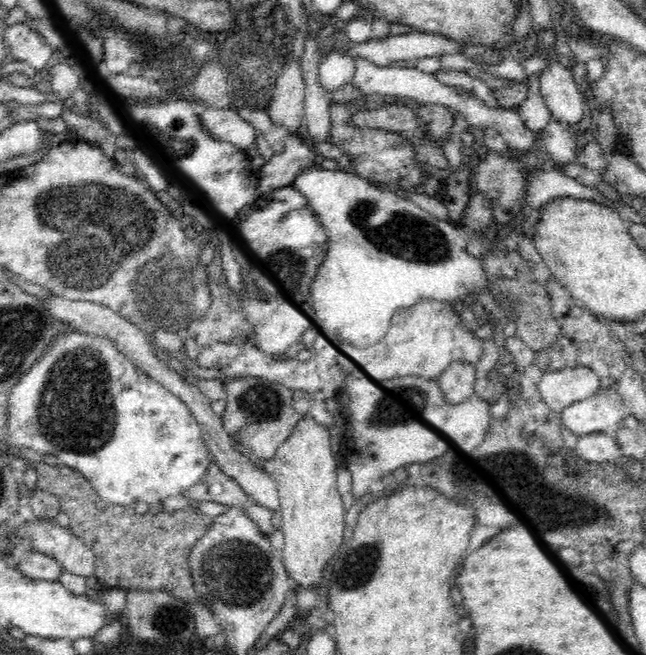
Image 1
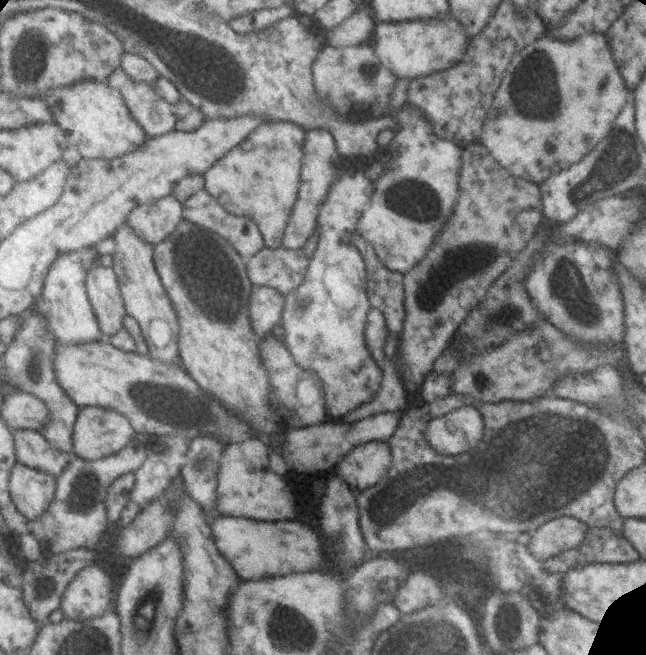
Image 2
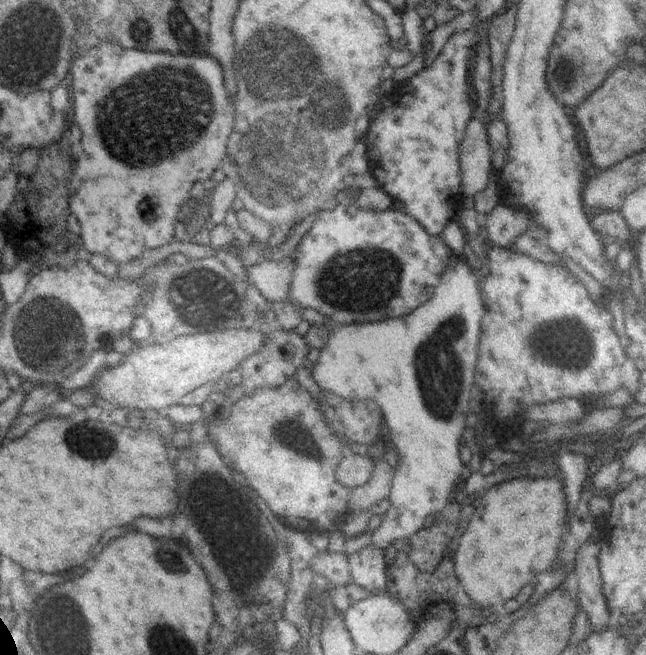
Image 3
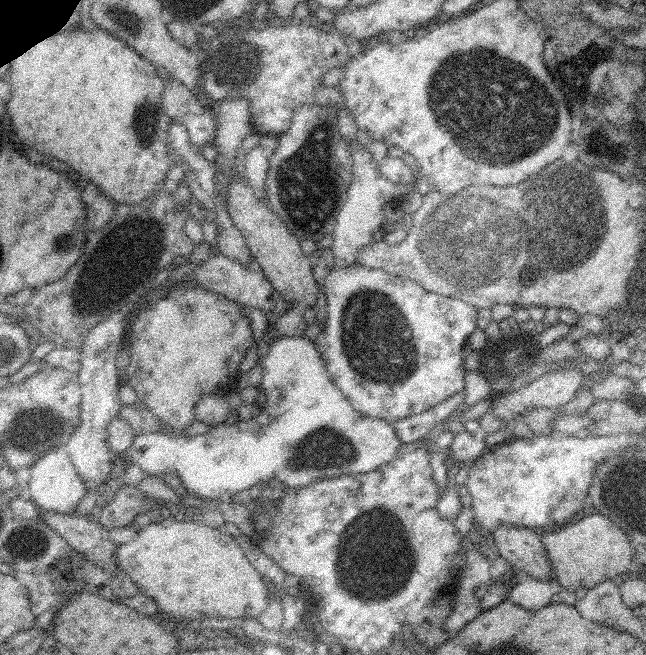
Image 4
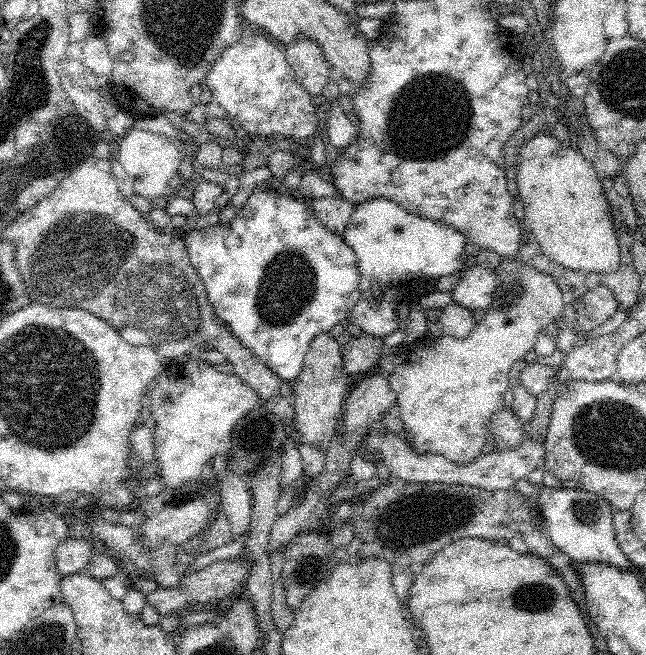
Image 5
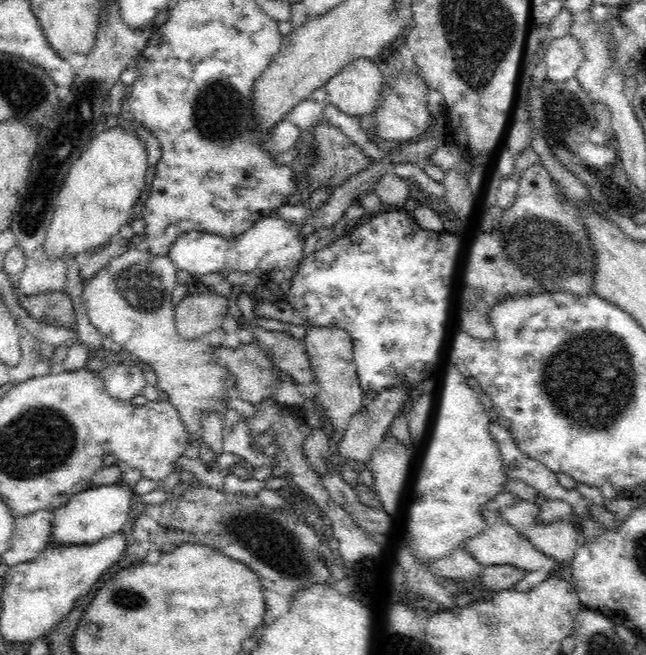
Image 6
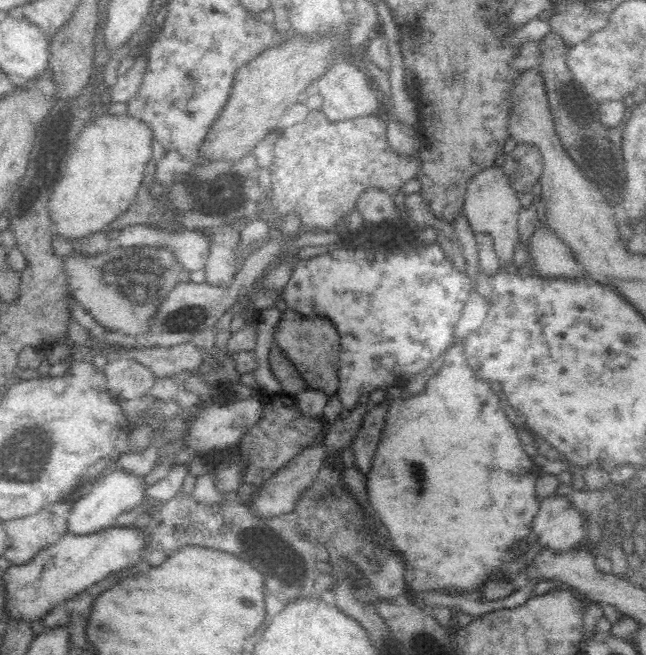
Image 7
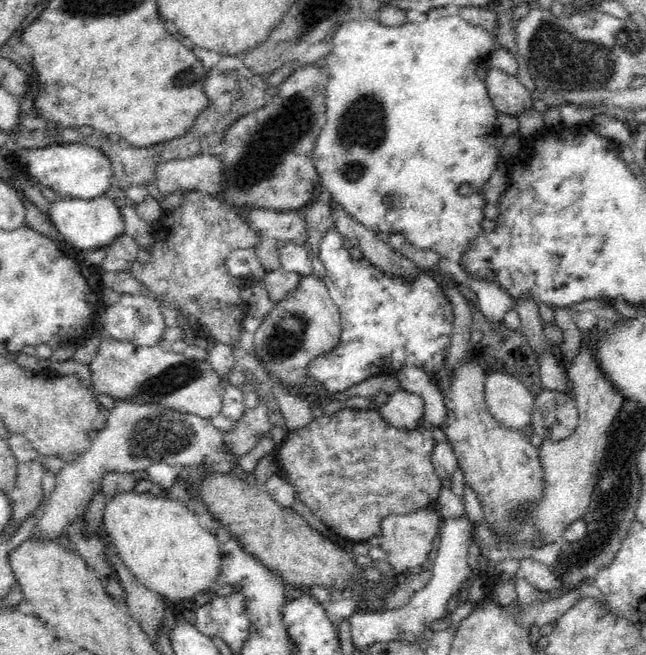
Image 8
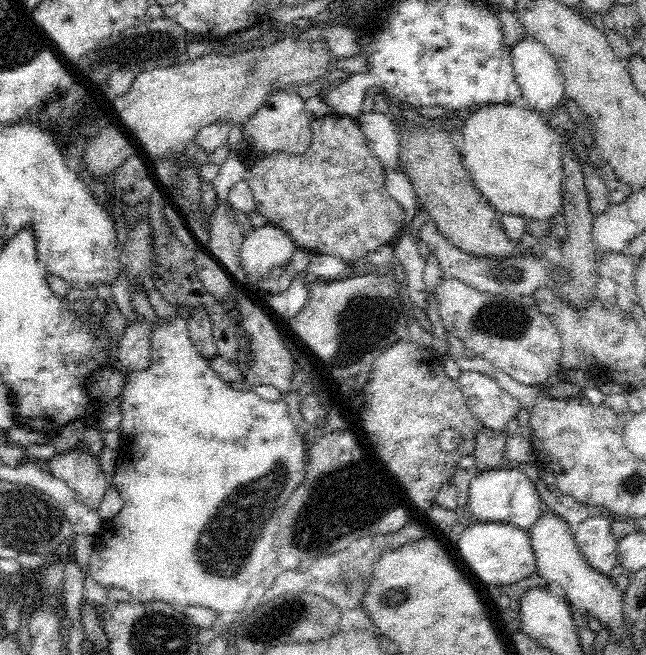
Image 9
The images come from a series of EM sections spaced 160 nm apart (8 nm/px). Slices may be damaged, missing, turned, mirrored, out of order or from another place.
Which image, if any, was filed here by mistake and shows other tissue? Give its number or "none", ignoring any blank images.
2

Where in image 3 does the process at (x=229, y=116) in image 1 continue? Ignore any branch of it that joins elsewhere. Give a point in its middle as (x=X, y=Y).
(x=473, y=150)

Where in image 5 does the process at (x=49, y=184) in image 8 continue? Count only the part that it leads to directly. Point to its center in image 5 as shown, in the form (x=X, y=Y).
(x=615, y=597)

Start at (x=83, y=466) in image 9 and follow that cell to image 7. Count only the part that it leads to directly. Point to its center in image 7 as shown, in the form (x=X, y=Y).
(x=561, y=528)

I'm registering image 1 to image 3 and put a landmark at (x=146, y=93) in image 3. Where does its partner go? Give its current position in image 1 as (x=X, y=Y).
(x=49, y=391)

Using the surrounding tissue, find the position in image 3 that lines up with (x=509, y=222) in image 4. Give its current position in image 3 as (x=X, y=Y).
(x=276, y=119)

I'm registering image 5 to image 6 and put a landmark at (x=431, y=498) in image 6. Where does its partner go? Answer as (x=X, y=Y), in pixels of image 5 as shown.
(x=190, y=503)

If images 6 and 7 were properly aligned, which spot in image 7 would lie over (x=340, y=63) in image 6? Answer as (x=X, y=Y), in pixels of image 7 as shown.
(x=327, y=60)

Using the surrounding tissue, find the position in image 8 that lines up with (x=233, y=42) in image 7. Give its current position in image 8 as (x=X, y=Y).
(x=315, y=626)

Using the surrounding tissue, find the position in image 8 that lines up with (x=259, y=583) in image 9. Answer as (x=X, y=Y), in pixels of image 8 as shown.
(x=322, y=56)

